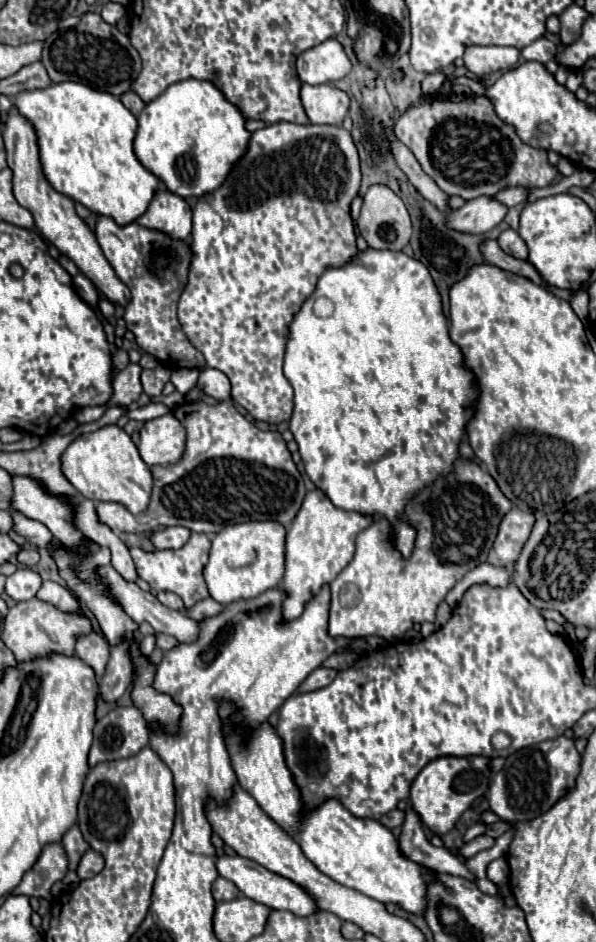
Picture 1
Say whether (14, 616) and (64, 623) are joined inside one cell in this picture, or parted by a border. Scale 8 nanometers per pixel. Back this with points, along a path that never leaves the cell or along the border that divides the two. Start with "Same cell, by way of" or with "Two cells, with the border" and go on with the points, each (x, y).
Same cell, by way of (39, 618)

